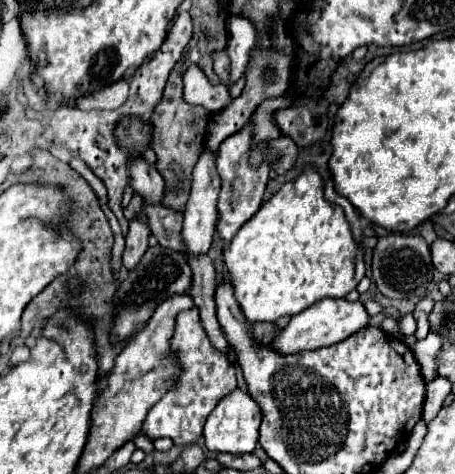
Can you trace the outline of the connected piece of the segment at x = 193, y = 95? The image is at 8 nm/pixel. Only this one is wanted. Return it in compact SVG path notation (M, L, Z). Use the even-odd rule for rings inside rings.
M190 66L184 76L184 100L188 104L200 104L210 112L218 112L226 108L232 98L224 84L210 84L204 72L198 66Z

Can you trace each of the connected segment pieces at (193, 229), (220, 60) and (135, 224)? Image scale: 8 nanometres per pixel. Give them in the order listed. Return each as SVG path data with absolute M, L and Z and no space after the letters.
M204 150L198 164L194 166L192 190L190 190L190 198L186 202L186 208L184 208L184 224L182 224L182 240L186 244L188 256L206 254L212 244L214 230L216 230L216 202L218 202L218 194L220 194L220 178L218 178L214 160L216 160L216 156L208 150Z
M218 50L214 52L214 72L218 74L218 78L226 84L226 76L228 76L228 66L230 66L230 58L224 50Z
M138 218L130 220L130 228L126 234L126 248L124 248L124 266L128 270L134 270L136 264L140 262L142 254L148 248L148 236L150 236L150 228L148 224L140 222Z

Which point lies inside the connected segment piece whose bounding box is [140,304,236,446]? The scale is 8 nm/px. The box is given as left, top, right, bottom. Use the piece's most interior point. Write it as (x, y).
(207, 376)

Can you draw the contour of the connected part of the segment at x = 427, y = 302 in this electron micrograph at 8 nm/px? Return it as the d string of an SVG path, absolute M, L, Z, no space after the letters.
M422 298L422 300L414 306L414 310L412 310L412 316L414 316L414 320L416 320L416 332L414 332L414 336L416 336L418 340L424 340L426 334L428 334L428 330L430 330L430 326L428 326L428 314L430 314L430 310L432 310L432 304L434 304L432 298Z

